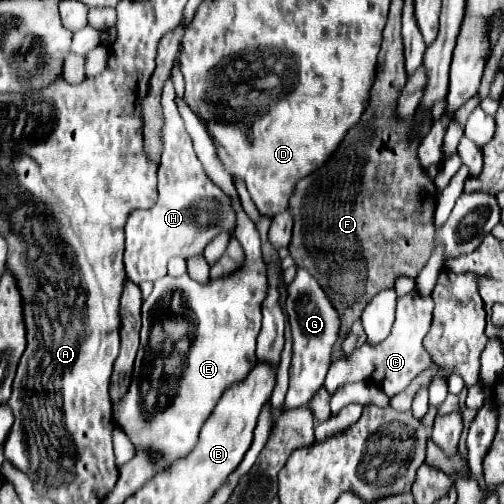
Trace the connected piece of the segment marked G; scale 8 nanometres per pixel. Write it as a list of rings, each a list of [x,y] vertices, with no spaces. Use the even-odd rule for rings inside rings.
[[[298,269],[294,281],[288,285],[288,297],[286,297],[284,307],[288,311],[292,337],[294,337],[290,387],[288,387],[286,399],[284,399],[284,409],[294,409],[294,407],[308,403],[314,397],[314,393],[322,387],[326,371],[330,367],[332,345],[336,343],[336,337],[338,337],[340,319],[338,319],[338,313],[334,311],[332,303],[328,301],[326,293],[318,285],[318,281],[304,269]]]

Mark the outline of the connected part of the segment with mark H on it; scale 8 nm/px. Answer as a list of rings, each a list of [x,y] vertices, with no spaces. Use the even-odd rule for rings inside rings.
[[[172,79],[166,81],[162,91],[164,126],[162,129],[163,152],[158,168],[158,201],[150,209],[134,209],[128,215],[126,233],[126,253],[124,265],[126,275],[136,285],[142,281],[156,281],[166,275],[166,265],[172,257],[192,257],[202,255],[204,247],[222,231],[234,229],[234,211],[230,199],[216,187],[202,169],[196,157],[192,139],[186,133],[184,121],[174,103]]]

